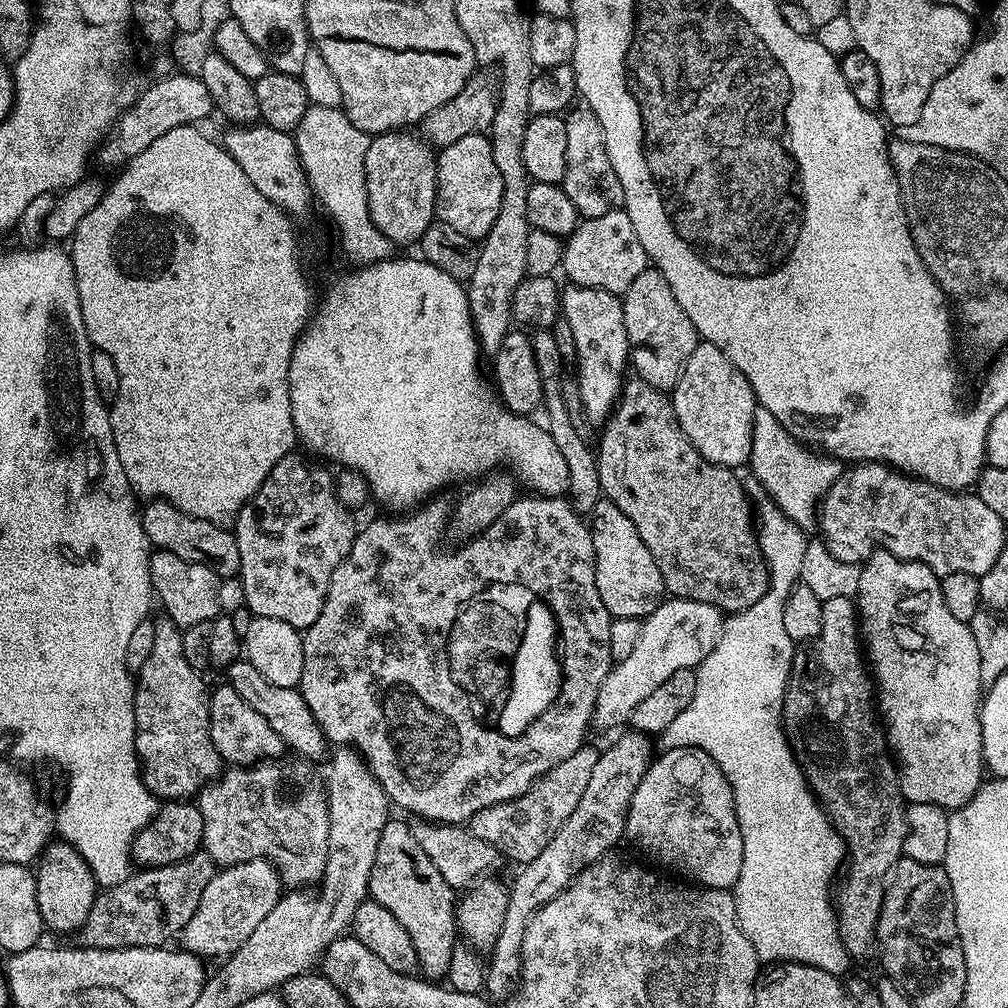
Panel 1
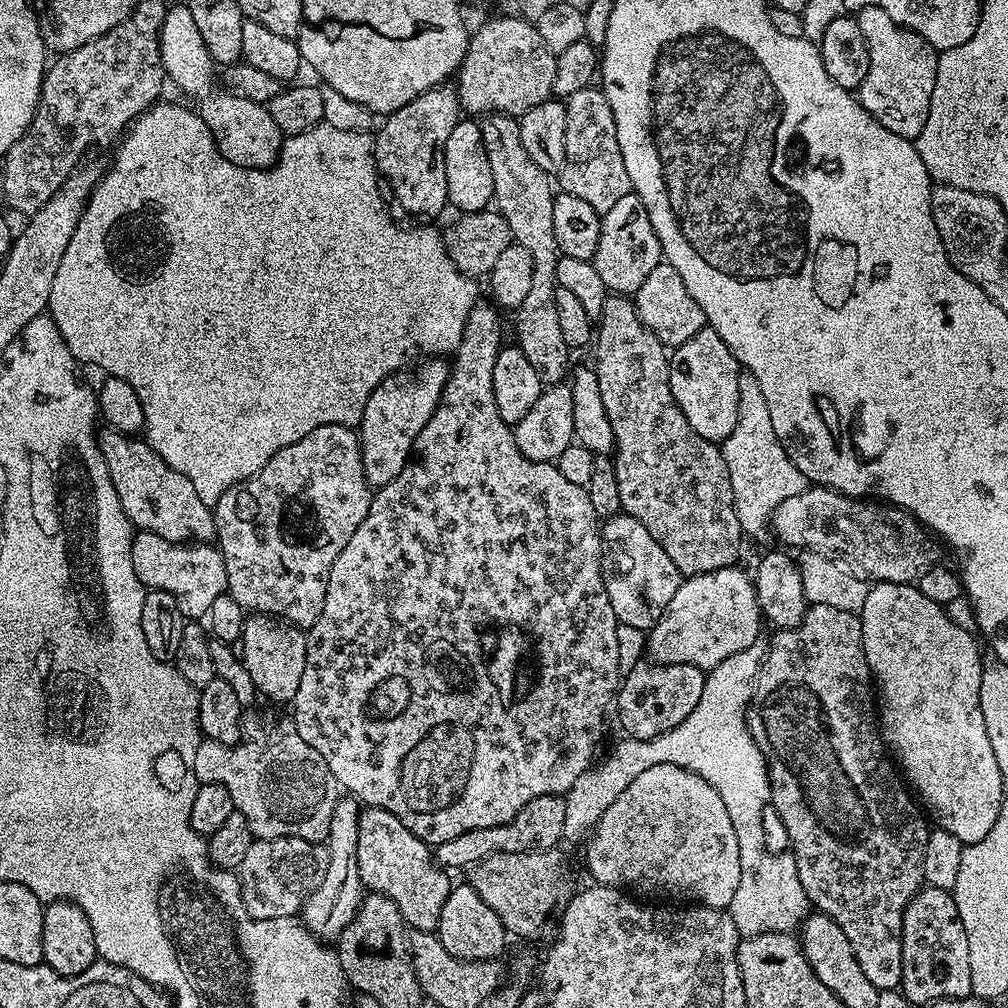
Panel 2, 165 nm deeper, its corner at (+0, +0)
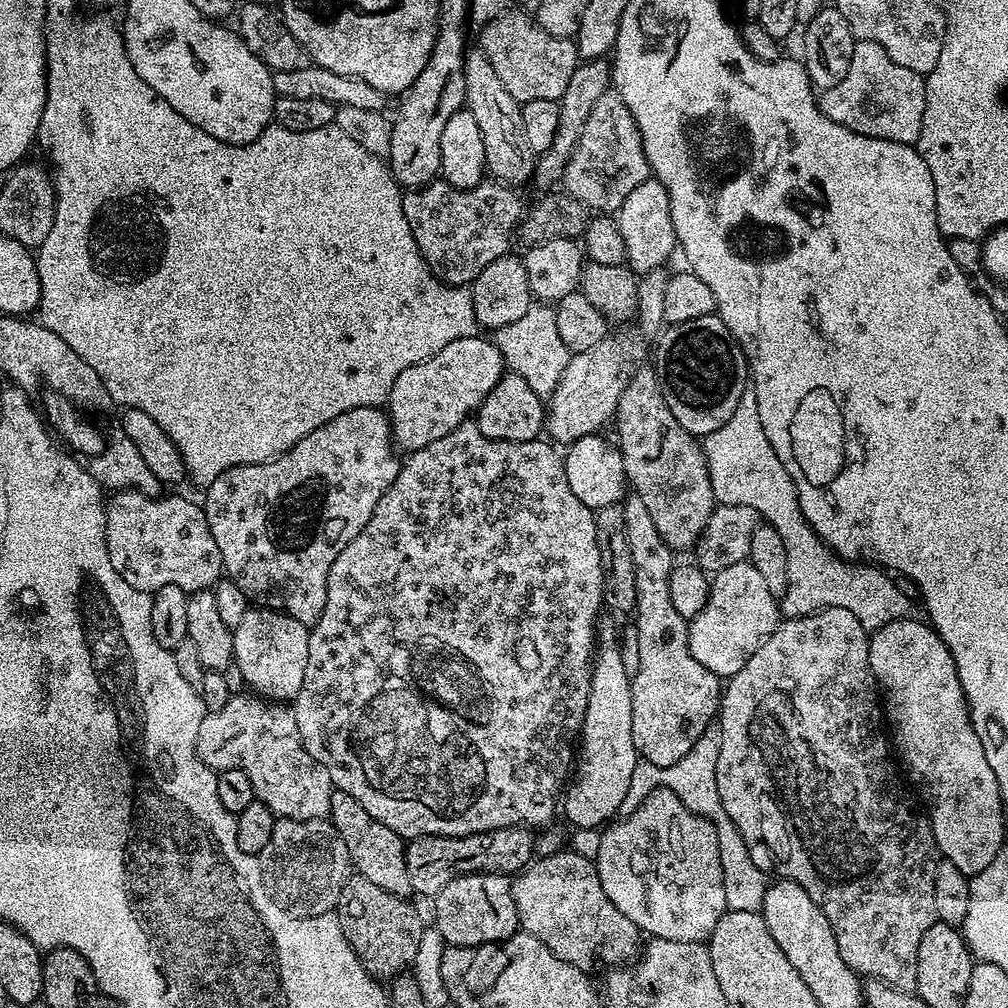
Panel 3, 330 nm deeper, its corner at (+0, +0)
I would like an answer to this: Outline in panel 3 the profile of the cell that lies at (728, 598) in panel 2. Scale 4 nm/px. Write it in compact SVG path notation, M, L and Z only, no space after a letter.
M750 562L726 566L726 570L711 577L712 589L706 606L692 620L688 621L688 645L690 654L706 666L715 676L727 678L738 674L746 662L770 638L776 625L782 619L778 598L770 594L762 574L754 570Z

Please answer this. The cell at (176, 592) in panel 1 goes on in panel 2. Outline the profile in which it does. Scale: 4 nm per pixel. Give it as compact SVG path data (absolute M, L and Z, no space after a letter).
M152 536L145 540L148 540L145 544L133 543L130 548L130 559L136 577L140 579L141 585L149 589L175 596L176 603L185 617L203 617L210 610L214 598L225 595L228 579L219 547L208 542L171 544L161 536Z

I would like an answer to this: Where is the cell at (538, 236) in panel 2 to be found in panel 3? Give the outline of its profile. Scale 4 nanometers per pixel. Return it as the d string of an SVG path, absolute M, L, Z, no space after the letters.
M469 47L464 53L464 69L466 70L466 98L464 103L466 110L474 114L478 122L478 130L482 130L482 146L486 150L484 166L487 175L491 179L500 181L501 184L509 186L521 186L527 180L533 179L537 153L530 150L526 143L526 129L522 126L522 110L520 104L506 90L502 78L490 66L490 58L480 47Z

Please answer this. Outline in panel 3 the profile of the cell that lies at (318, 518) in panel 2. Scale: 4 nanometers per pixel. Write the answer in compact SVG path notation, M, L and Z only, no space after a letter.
M383 407L378 408L355 408L346 410L346 414L338 414L338 418L330 418L326 426L318 426L306 438L302 438L289 452L283 452L281 456L276 456L272 460L267 460L261 464L239 464L214 478L214 482L207 485L208 492L202 499L204 517L210 526L210 534L214 534L214 542L218 542L218 554L223 571L227 579L238 582L238 587L242 589L242 594L253 604L262 608L273 608L275 612L284 612L287 616L293 616L298 622L309 626L316 623L326 606L326 586L328 585L328 575L330 566L334 566L334 558L358 538L358 534L370 522L370 514L374 514L374 506L390 490L394 478L398 478L402 460L394 447L392 439L392 424L388 421L388 413Z

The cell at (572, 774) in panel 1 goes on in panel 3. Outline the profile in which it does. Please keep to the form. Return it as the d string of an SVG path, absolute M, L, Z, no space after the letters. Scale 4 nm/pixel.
M527 827L499 828L493 832L479 832L469 836L418 836L407 841L406 874L410 876L410 886L418 897L435 897L442 886L453 876L465 876L471 872L498 872L501 874L516 874L528 867L534 859L536 844L532 841L533 833Z

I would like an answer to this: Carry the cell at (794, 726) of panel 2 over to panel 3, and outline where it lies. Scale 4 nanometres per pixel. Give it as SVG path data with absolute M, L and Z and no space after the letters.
M823 608L822 611L809 616L799 616L793 620L781 619L770 638L766 638L766 642L762 642L762 646L754 650L750 662L746 662L746 666L742 666L738 674L727 677L723 685L718 713L720 745L716 763L716 798L722 802L730 822L734 822L745 840L761 840L772 851L772 856L780 867L779 875L783 879L798 882L798 886L802 886L802 890L806 890L806 894L814 898L814 902L822 910L822 914L826 914L834 930L834 938L846 966L853 968L861 977L880 979L903 992L915 992L918 942L922 942L922 933L937 923L934 878L938 851L929 817L920 808L921 813L916 809L917 801L894 759L894 752L886 735L882 700L871 672L869 637L870 634L862 626L862 622L858 622L858 618L854 618L854 614L850 614L850 610L845 608Z

